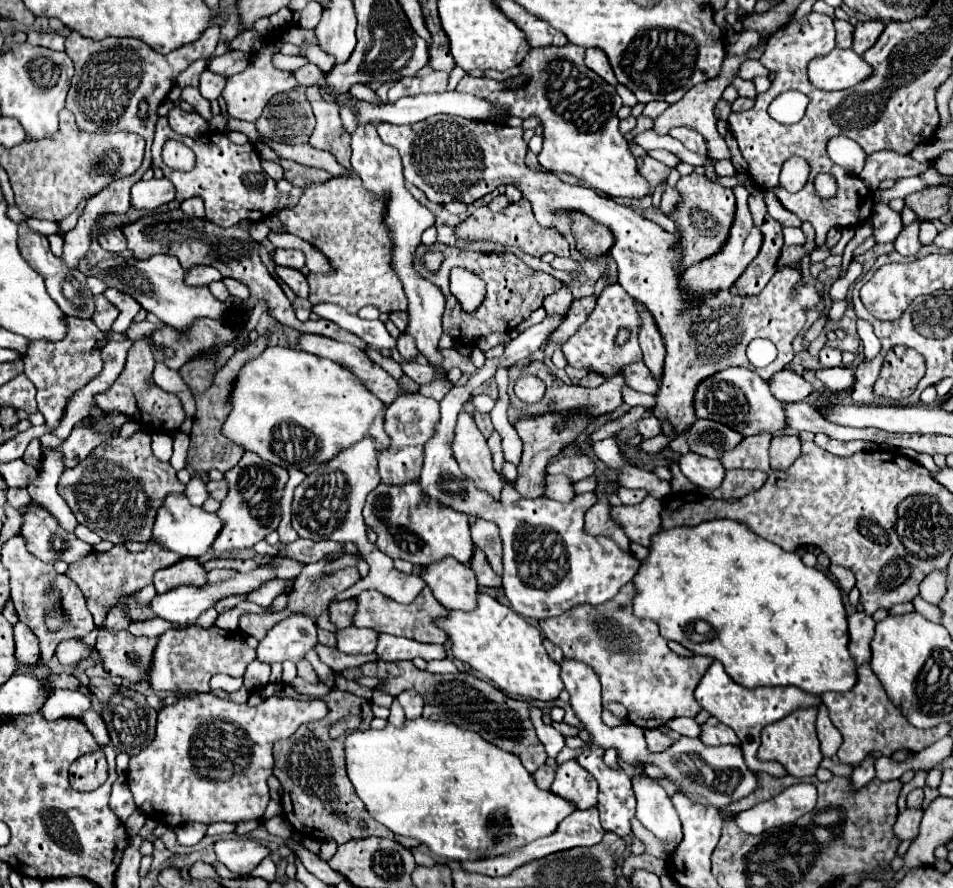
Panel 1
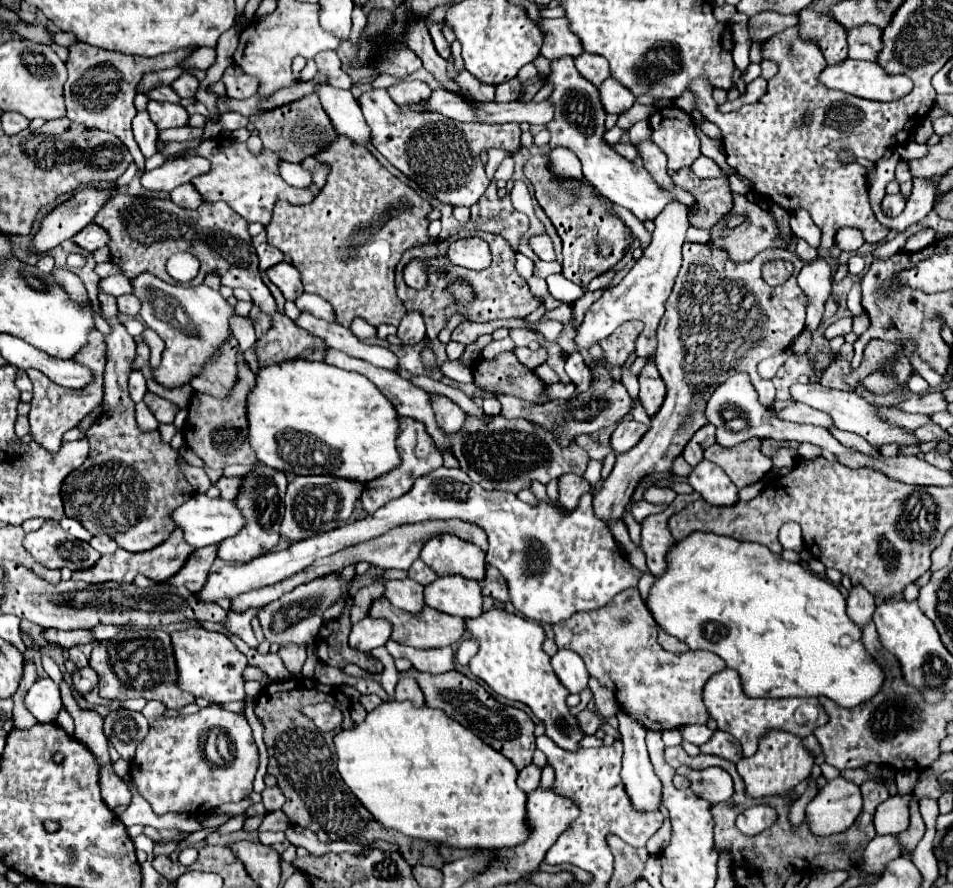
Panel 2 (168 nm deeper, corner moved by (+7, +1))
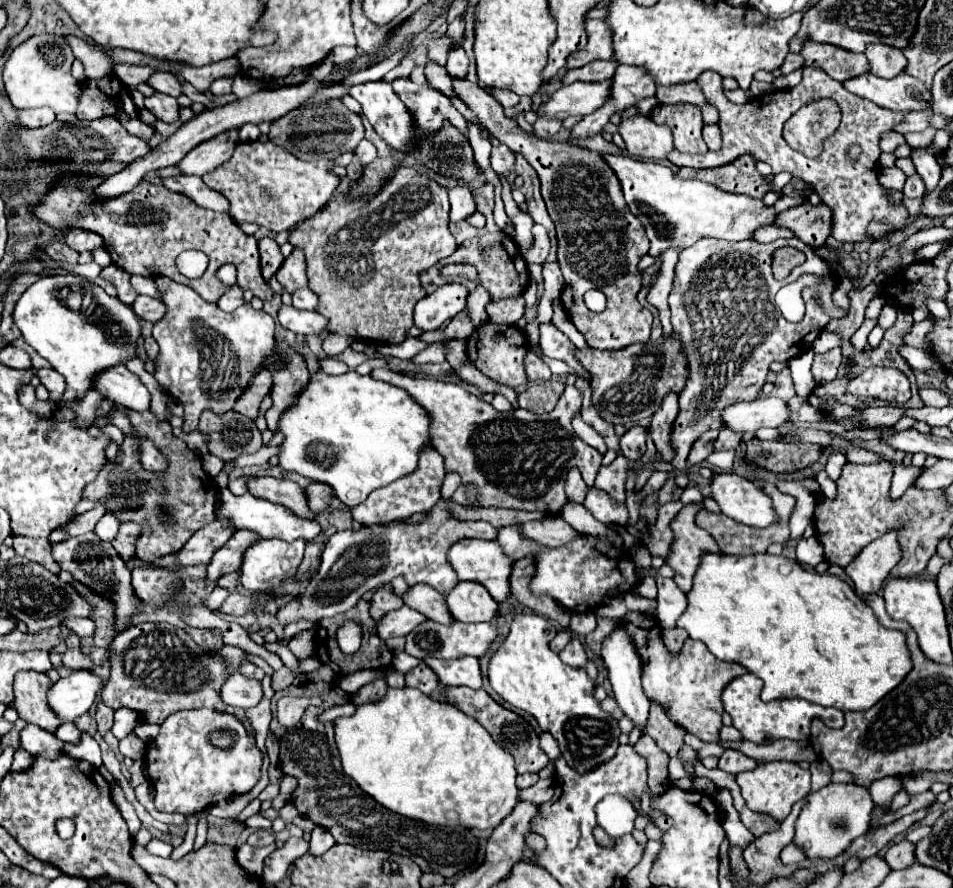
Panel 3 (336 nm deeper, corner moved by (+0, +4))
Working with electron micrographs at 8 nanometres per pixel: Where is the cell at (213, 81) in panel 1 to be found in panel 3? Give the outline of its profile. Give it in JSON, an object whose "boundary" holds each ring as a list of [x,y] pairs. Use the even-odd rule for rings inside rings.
{"boundary":[[[156,70],[148,78],[148,86],[152,86],[156,92],[162,92],[162,94],[168,94],[168,96],[174,96],[174,98],[178,98],[182,94],[182,86],[176,80],[176,76],[168,74],[168,72],[160,72],[160,70]]]}

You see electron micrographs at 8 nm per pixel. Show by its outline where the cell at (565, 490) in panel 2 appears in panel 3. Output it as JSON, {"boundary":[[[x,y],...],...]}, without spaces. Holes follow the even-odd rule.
{"boundary":[[[590,488],[584,506],[594,514],[594,518],[598,518],[604,524],[616,524],[616,526],[626,526],[628,522],[628,508],[622,502],[612,500],[606,492]]]}

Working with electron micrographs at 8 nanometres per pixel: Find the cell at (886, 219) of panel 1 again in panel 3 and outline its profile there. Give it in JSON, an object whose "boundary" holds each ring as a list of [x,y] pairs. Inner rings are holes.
{"boundary":[[[918,174],[908,176],[902,192],[904,192],[906,198],[922,198],[924,196],[924,182],[922,182],[922,178]]]}

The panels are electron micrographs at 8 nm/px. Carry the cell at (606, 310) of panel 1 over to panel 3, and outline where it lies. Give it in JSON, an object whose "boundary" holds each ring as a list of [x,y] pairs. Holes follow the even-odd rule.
{"boundary":[[[636,114],[624,118],[618,126],[618,132],[626,142],[630,156],[666,160],[666,156],[674,150],[672,130],[664,124],[656,124],[650,116]]]}

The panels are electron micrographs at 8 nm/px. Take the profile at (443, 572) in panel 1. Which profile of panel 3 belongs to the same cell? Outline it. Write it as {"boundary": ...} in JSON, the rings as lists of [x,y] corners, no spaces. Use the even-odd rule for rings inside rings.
{"boundary":[[[460,582],[446,596],[452,616],[460,622],[492,622],[498,602],[478,582]]]}

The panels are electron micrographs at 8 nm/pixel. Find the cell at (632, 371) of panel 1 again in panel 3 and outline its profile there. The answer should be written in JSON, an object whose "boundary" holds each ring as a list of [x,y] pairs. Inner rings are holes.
{"boundary":[[[452,78],[452,82],[456,94],[480,118],[480,122],[512,152],[520,152],[538,172],[542,198],[552,222],[556,224],[556,262],[564,278],[560,302],[570,322],[584,334],[586,344],[594,350],[620,350],[634,342],[648,342],[654,316],[638,302],[638,292],[642,288],[638,262],[648,254],[650,242],[644,234],[642,222],[628,210],[624,196],[620,194],[616,172],[604,164],[604,158],[598,152],[566,142],[538,140],[524,132],[516,120],[504,116],[502,106],[478,84],[456,78]],[[592,288],[602,290],[608,298],[606,310],[600,314],[590,312],[582,300],[582,296]]]}

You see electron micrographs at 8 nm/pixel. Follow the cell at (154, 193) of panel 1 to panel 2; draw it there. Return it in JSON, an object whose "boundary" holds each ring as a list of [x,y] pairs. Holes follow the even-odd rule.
{"boundary":[[[179,157],[171,163],[165,163],[153,171],[145,171],[141,177],[141,185],[147,191],[173,191],[179,185],[189,183],[193,177],[207,173],[209,161],[203,157]]]}

